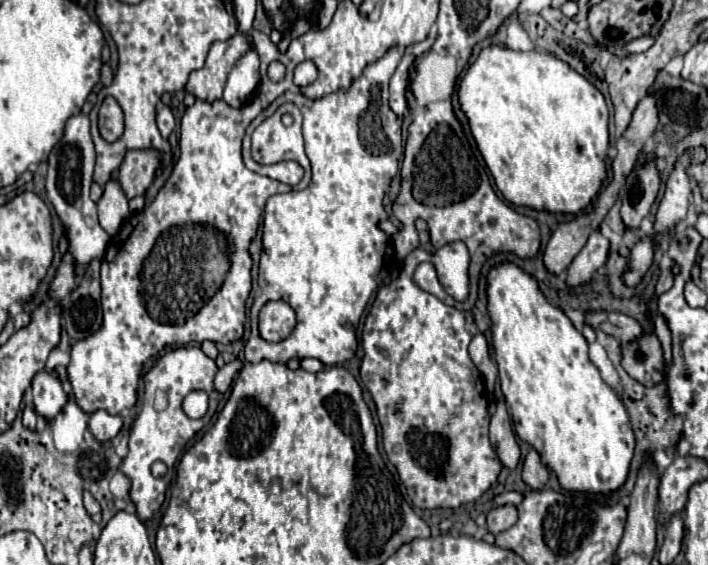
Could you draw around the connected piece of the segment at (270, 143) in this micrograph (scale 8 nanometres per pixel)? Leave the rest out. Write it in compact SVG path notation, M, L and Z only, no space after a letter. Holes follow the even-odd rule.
M284 103L284 105L280 105L280 107L274 111L274 115L270 115L268 119L264 119L264 121L254 129L254 133L252 133L252 157L254 157L254 161L264 163L264 165L270 165L270 163L280 163L280 161L290 161L290 159L292 159L292 161L298 161L298 163L302 165L304 176L300 183L294 187L295 190L304 189L304 187L307 187L311 181L311 165L305 153L304 146L302 115L300 115L298 107L292 105L292 103ZM282 113L292 113L294 123L292 123L290 127L284 127L284 125L282 125L282 121L280 121Z

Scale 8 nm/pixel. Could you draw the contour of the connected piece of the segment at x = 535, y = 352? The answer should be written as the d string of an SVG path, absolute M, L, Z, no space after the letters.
M502 263L488 273L488 311L492 319L492 339L502 393L508 403L516 435L540 453L542 463L558 477L562 489L602 495L618 491L628 479L634 453L634 433L622 401L590 363L588 343L582 333L576 331L564 311L544 299L536 279L512 263Z

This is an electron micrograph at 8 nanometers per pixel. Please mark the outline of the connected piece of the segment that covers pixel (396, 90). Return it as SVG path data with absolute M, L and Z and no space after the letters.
M428 37L426 41L420 41L418 45L410 45L410 49L404 49L402 61L398 63L392 79L390 79L390 107L392 111L402 117L408 111L408 101L406 101L406 87L410 83L410 67L418 55L428 51L432 47L432 39Z

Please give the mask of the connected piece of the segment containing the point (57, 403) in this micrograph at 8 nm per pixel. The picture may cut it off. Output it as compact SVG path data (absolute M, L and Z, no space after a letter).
M46 371L36 373L32 381L32 399L34 411L46 421L52 421L62 411L62 405L66 405L66 393L62 391L58 375Z

